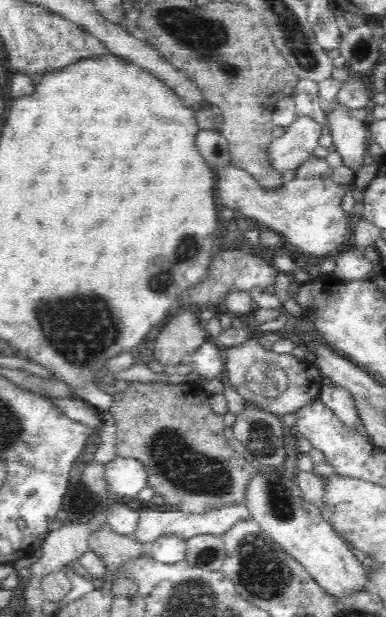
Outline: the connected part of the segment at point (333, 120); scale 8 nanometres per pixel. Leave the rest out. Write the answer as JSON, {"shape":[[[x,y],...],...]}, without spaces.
{"shape":[[[337,101],[331,102],[332,111],[326,115],[324,125],[328,125],[331,130],[332,142],[336,147],[336,153],[342,158],[344,165],[351,168],[355,173],[363,166],[364,155],[368,148],[368,121],[359,121],[350,114],[350,107],[340,105]]]}

